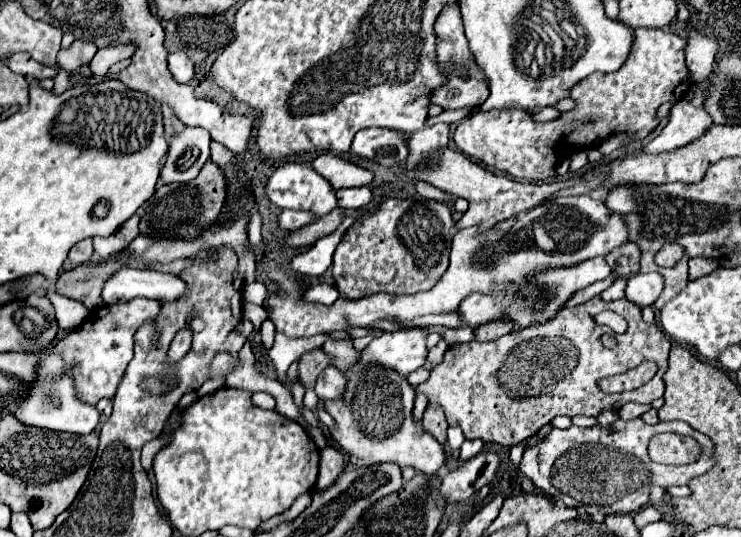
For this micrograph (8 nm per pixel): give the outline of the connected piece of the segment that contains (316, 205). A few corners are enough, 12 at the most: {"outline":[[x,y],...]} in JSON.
{"outline":[[284,164],[266,184],[278,208],[316,218],[338,206],[310,164]]}

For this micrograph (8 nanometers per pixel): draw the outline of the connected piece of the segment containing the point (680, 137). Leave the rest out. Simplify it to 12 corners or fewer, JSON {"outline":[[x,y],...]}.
{"outline":[[688,100],[670,108],[668,124],[642,150],[676,150],[700,138],[712,118]]}

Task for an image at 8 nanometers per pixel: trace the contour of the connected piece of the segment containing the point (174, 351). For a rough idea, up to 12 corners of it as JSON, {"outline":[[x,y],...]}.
{"outline":[[192,330],[176,332],[166,352],[170,366],[180,362],[192,346]]}

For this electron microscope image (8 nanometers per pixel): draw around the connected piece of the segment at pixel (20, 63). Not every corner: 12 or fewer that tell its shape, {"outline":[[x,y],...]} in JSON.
{"outline":[[24,52],[10,56],[6,64],[26,78],[50,78],[52,68],[42,66]]}

